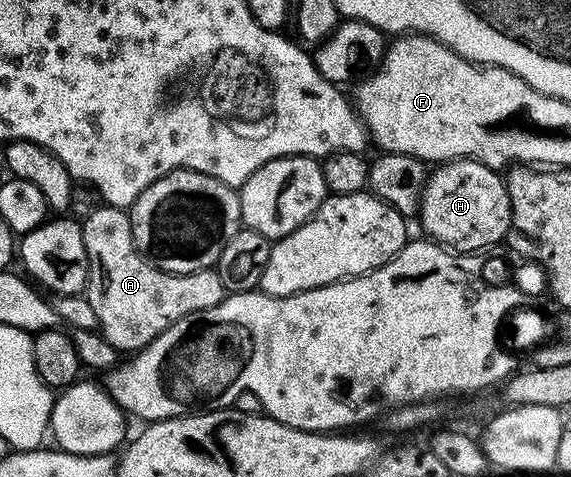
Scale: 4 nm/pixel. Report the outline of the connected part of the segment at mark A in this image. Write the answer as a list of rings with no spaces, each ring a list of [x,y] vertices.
[[[105,204],[98,208],[81,221],[88,259],[85,296],[93,307],[98,332],[115,349],[144,349],[177,319],[217,307],[223,301],[225,290],[214,268],[199,267],[194,271],[157,268],[135,245],[130,212]]]

